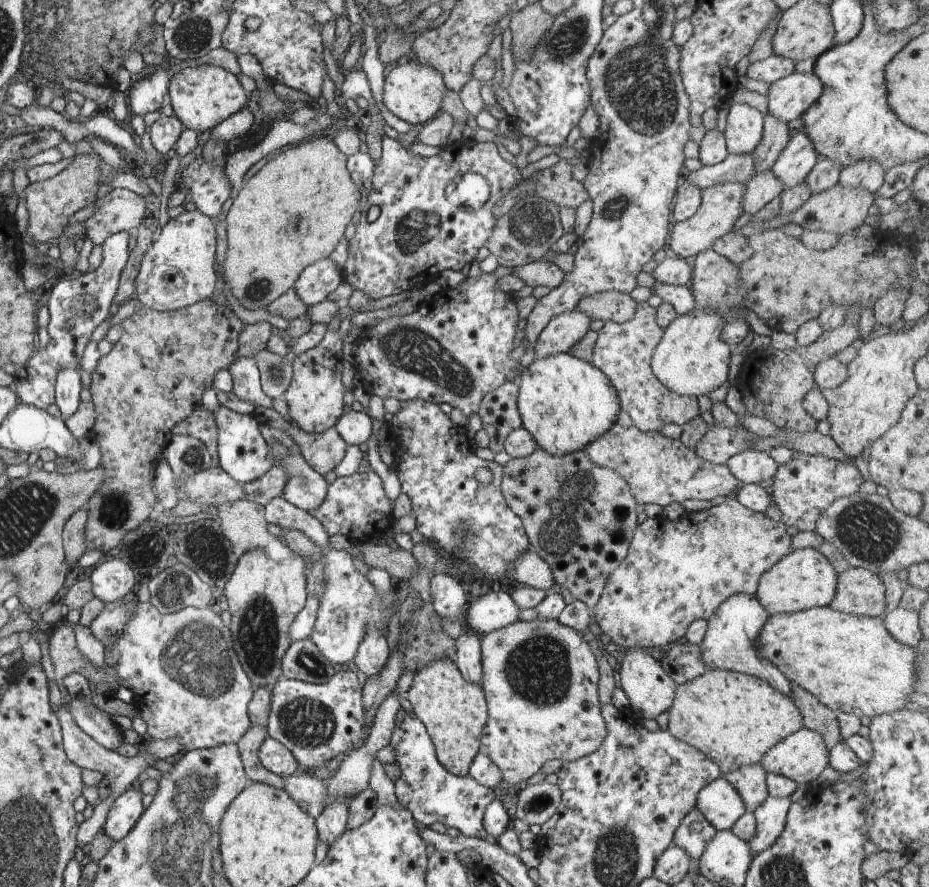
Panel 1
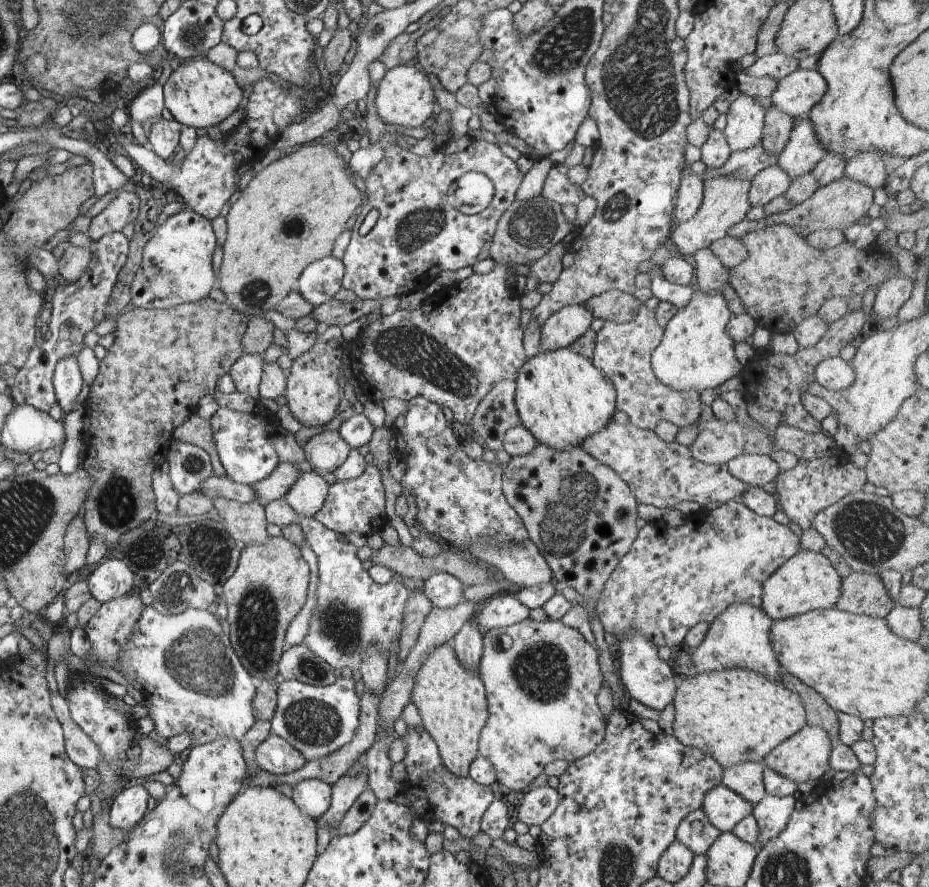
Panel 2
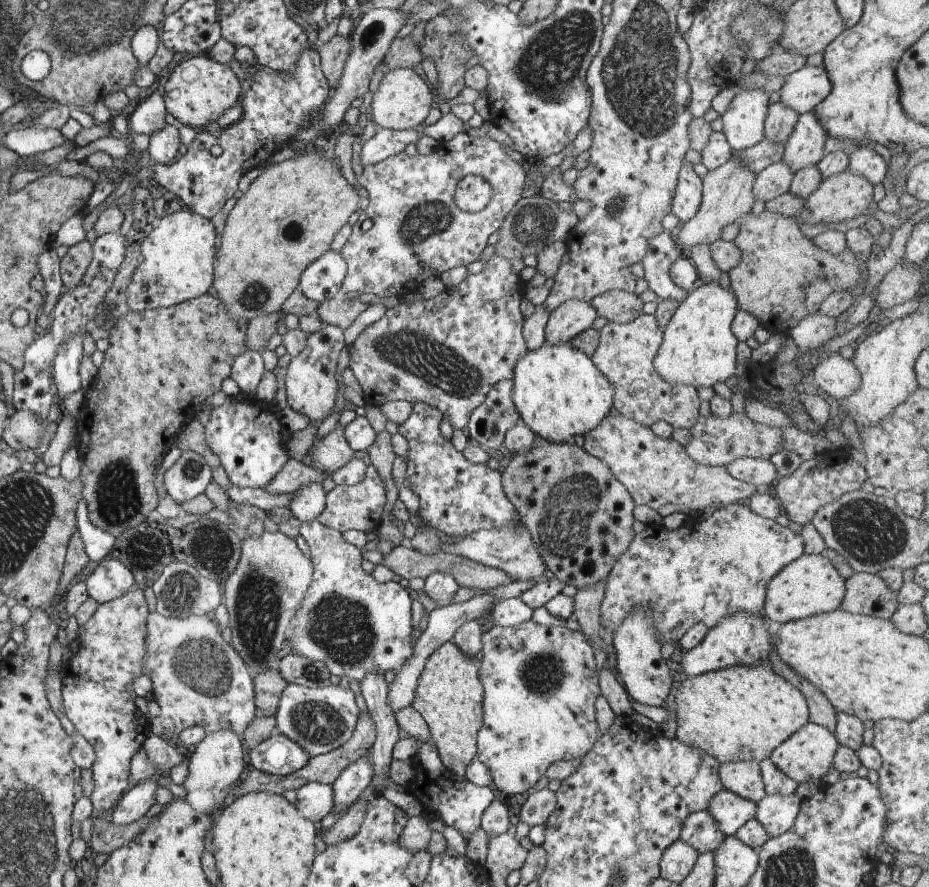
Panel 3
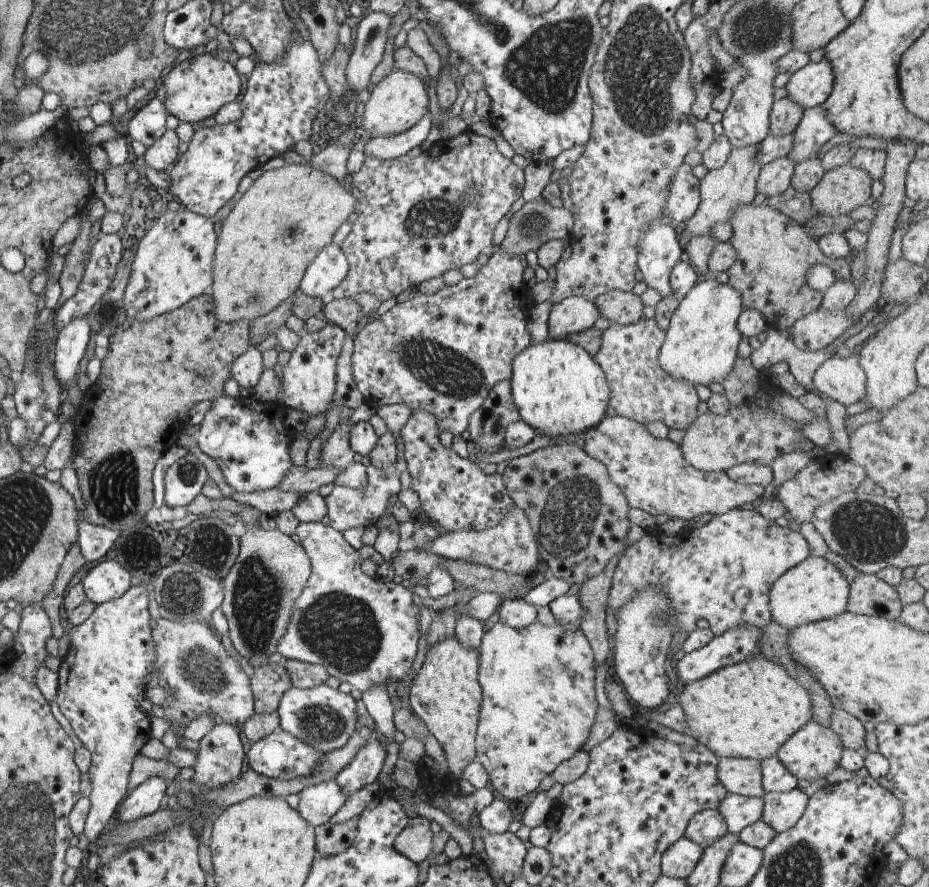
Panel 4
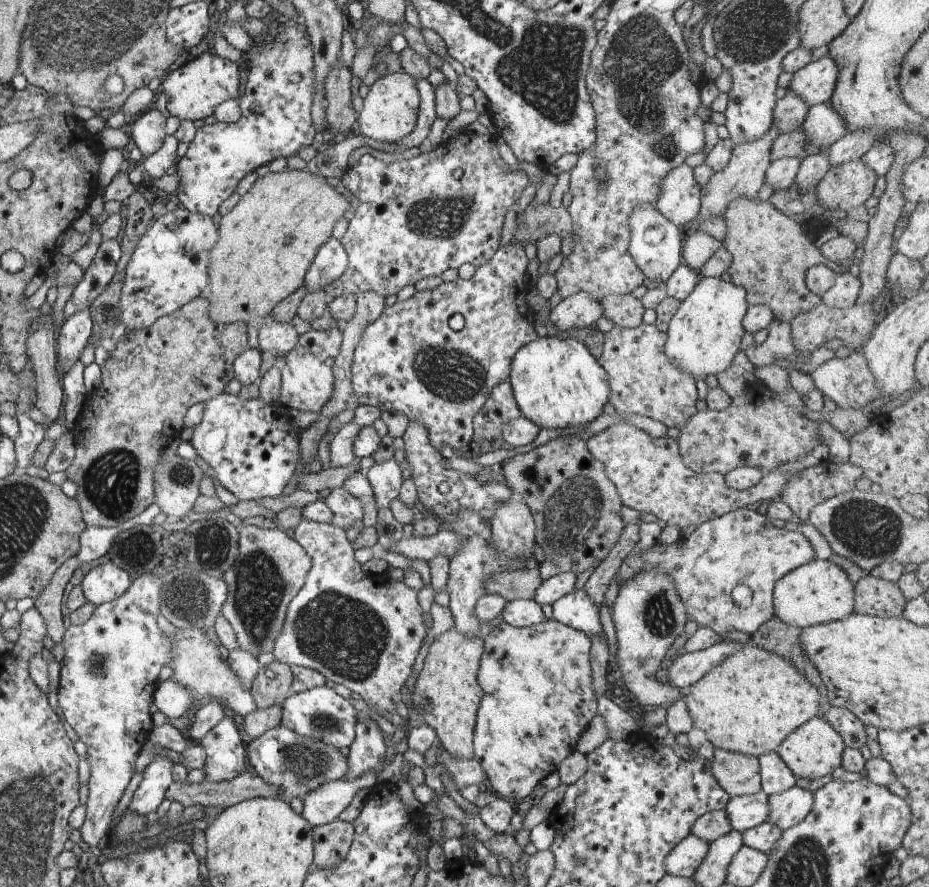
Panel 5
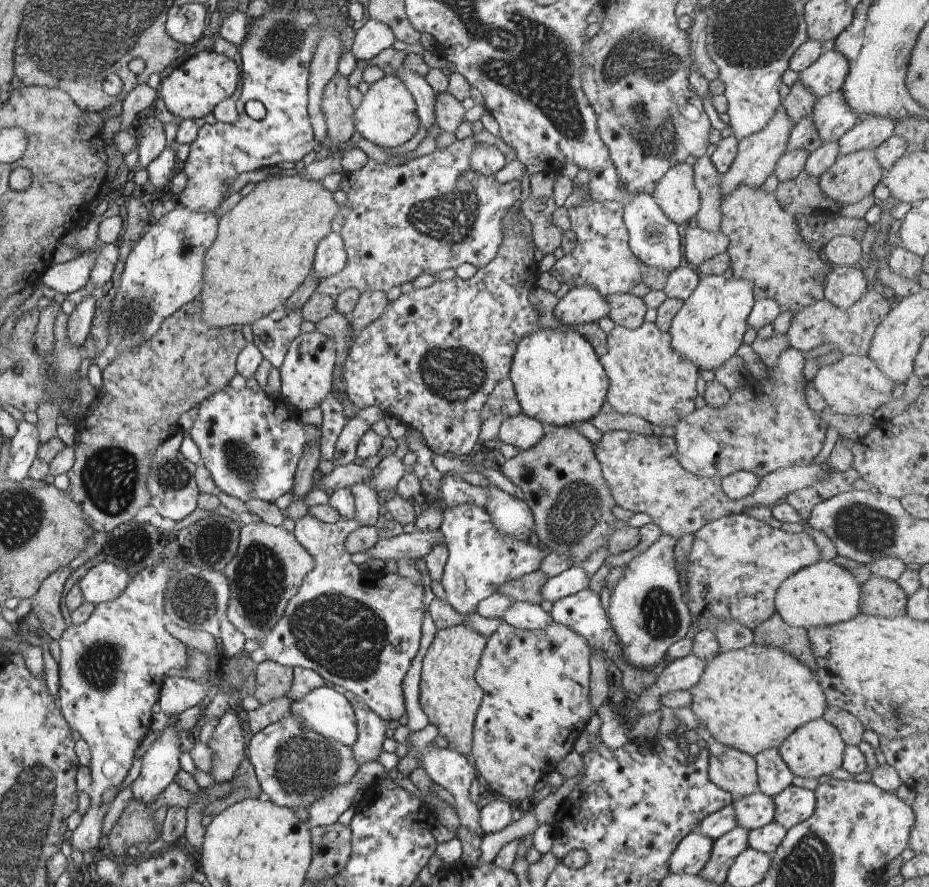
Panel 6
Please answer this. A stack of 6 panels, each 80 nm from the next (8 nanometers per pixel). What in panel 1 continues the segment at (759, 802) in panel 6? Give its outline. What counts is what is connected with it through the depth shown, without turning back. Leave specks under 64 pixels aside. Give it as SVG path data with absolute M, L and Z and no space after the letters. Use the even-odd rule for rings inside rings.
M725 778L714 780L700 792L696 809L700 810L704 819L718 831L731 830L738 818L746 812L742 798Z

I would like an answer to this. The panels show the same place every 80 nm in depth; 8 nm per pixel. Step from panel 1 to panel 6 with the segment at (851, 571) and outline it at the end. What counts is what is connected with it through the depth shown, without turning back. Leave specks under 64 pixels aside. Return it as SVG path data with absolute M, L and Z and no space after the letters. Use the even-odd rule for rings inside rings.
M871 576L861 584L859 612L887 619L907 614L907 594L897 581Z

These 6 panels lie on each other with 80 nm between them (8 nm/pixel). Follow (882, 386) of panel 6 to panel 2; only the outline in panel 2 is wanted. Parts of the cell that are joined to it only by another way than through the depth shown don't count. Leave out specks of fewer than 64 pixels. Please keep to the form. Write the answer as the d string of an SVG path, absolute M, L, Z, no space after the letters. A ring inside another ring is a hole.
M839 356L821 361L815 369L815 381L828 391L846 390L856 380L856 374L849 362Z

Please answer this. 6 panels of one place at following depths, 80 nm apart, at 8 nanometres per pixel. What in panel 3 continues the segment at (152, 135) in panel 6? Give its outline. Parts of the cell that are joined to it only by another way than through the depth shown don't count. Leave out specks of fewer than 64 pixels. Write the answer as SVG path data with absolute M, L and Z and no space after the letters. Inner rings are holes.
M153 87L147 97L135 106L128 126L132 127L132 132L150 136L166 126L166 112L164 97Z

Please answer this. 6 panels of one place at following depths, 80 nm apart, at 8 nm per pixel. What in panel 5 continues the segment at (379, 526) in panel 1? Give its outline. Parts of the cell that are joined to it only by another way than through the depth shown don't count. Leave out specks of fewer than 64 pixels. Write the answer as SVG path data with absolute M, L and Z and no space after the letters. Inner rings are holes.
M392 458L382 464L375 464L365 473L374 492L378 512L380 509L388 509L403 483L399 464ZM343 486L331 491L324 501L332 511L330 524L337 527L347 530L354 522L360 522L364 516L360 500L350 495Z

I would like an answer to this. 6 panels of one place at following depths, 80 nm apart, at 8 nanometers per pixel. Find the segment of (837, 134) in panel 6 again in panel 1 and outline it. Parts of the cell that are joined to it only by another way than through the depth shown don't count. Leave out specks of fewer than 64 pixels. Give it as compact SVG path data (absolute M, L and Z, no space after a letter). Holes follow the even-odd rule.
M802 130L790 138L788 145L782 150L771 170L786 190L805 181L810 170L818 164L820 159L824 158L814 150L812 140Z

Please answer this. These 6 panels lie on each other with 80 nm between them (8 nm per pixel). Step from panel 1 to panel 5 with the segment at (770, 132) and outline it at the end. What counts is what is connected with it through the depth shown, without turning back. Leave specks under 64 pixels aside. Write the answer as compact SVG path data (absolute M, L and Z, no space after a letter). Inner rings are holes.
M788 90L774 107L773 124L778 125L777 128L781 133L794 132L802 127L809 108L809 104L806 104L794 91Z

